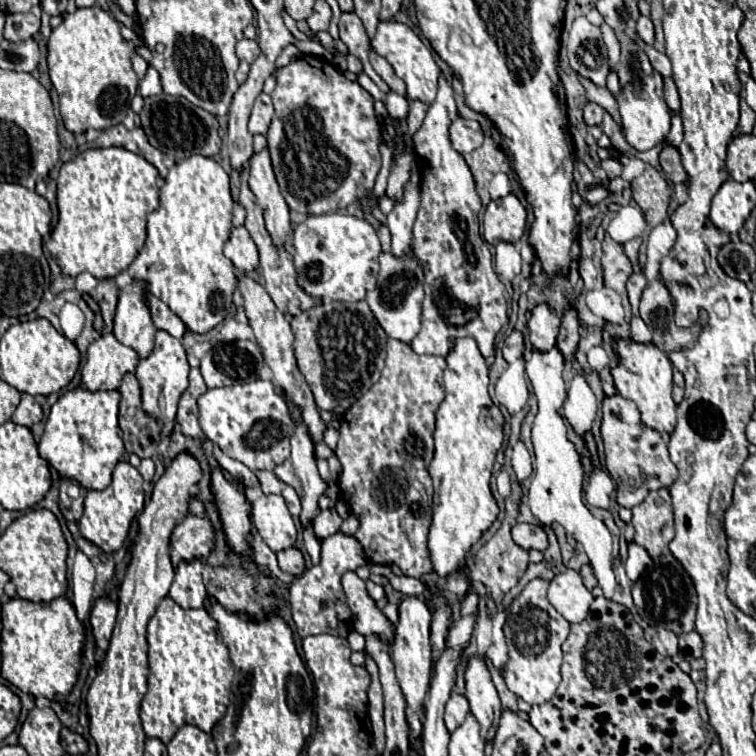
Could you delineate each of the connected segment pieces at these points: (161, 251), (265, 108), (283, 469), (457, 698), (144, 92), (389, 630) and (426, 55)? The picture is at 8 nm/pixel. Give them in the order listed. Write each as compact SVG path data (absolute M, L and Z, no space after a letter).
M194 155L176 163L160 189L160 207L148 215L146 243L134 263L128 267L128 275L136 281L144 281L148 293L164 301L192 333L208 333L224 321L232 307L232 293L238 279L232 261L222 253L232 229L232 205L234 201L230 193L230 179L214 159Z
M260 93L254 101L254 109L252 109L252 115L250 115L250 123L248 123L248 131L250 133L262 133L266 135L268 127L270 127L270 121L272 121L272 115L274 115L274 107L272 107L272 99L270 95L266 93Z
M278 387L278 393L282 393L282 397L286 397L286 405L290 405L290 417L292 417L292 421L294 421L294 433L292 433L292 439L290 439L292 453L290 453L290 457L288 457L282 465L278 465L278 467L274 469L274 473L276 473L276 477L278 477L280 481L284 481L284 483L288 483L288 485L292 485L292 487L296 489L296 493L298 493L300 499L302 499L300 521L302 521L302 525L310 525L310 523L316 519L316 515L320 513L320 511L318 511L318 497L320 497L330 485L334 485L334 481L324 481L324 479L320 477L320 473L318 473L316 457L314 457L314 443L312 443L312 437L310 437L306 425L302 423L302 409L298 409L298 405L294 405L294 401L290 401L290 395L288 395L282 387Z
M452 693L452 697L446 703L446 715L444 715L444 721L446 721L446 727L450 733L454 729L458 729L458 725L462 725L468 711L470 711L470 705L468 705L466 697Z
M150 67L144 75L144 79L138 85L138 93L142 97L150 97L150 95L160 95L162 93L162 85L160 85L160 77L158 71L154 67Z
M350 571L342 577L342 587L348 597L348 605L352 609L354 629L364 637L368 635L382 637L382 641L390 645L390 641L394 641L394 625L388 621L384 611L378 609L376 601L368 595L364 581Z
M380 21L378 31L372 39L372 45L374 45L374 51L380 53L394 67L396 75L406 83L408 99L412 99L412 101L418 99L426 105L430 105L430 101L434 101L434 93L438 91L438 77L442 75L440 67L436 65L432 51L420 41L420 37L408 25L398 23L398 21L388 21L388 23Z

